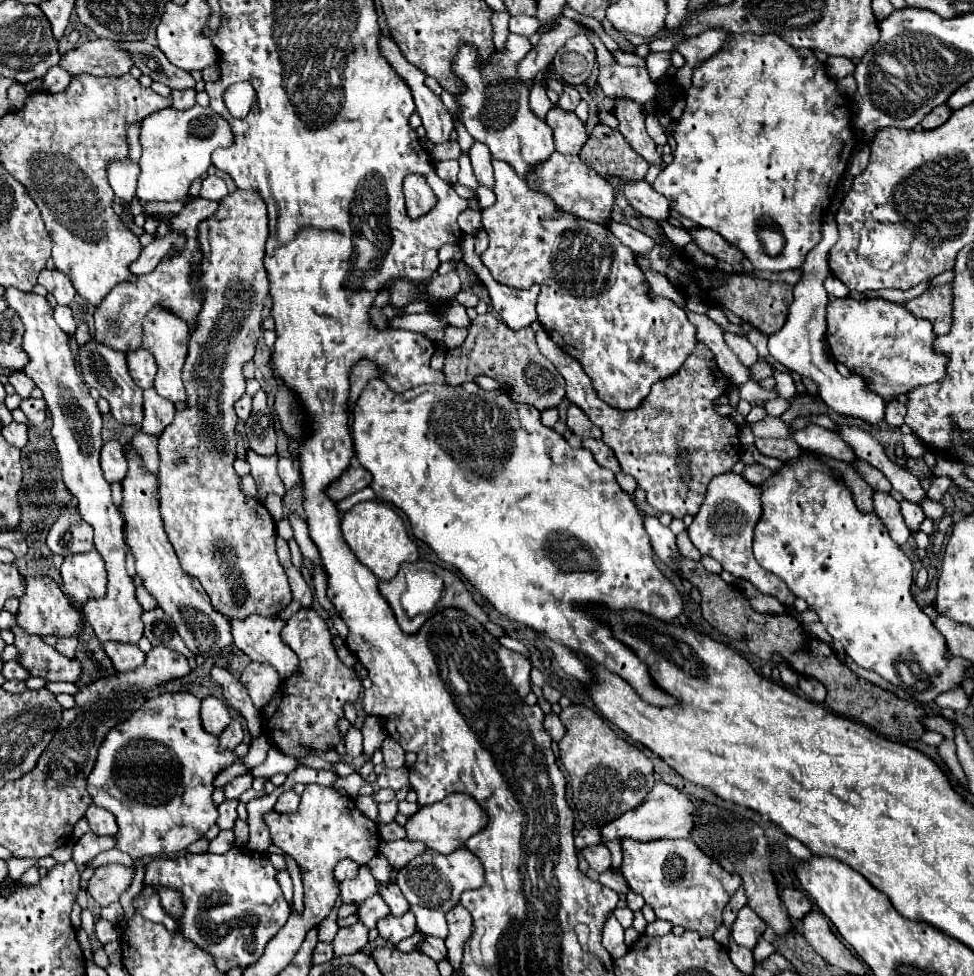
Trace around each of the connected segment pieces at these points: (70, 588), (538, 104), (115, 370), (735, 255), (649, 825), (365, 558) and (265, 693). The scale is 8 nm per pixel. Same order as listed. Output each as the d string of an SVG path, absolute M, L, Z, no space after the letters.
M95 549L89 553L67 555L59 571L63 579L63 589L77 607L81 607L89 599L105 595L107 573L101 555Z
M544 69L536 75L533 89L531 89L531 109L533 109L533 113L535 113L539 119L545 119L549 107L553 107L553 103L549 101L549 97L545 95L545 89L543 89L545 71L547 71L547 69Z
M93 337L89 339L89 343L79 347L77 353L77 363L81 365L81 377L89 387L95 387L101 397L105 397L111 405L111 415L119 421L119 423L141 423L143 419L143 395L141 389L133 383L129 369L127 369L127 355L123 351L115 351L109 349L107 345L97 345L97 341L93 341Z
M691 227L691 229L687 229L687 231L689 231L693 243L695 243L703 253L707 253L707 255L713 255L715 259L725 261L725 263L731 263L731 265L735 265L735 263L739 263L739 261L743 259L741 251L735 249L733 245L729 245L729 243L727 243L721 235L717 235L715 231L705 229L705 227Z
M657 781L655 787L651 789L651 793L647 795L647 799L637 809L631 809L629 813L623 813L609 825L601 827L601 841L605 843L605 841L615 841L615 839L625 839L625 837L631 837L635 841L689 837L689 833L693 831L691 815L697 811L699 811L699 807L697 807L695 799L691 799L691 795L679 791L677 787L673 787L665 781Z
M361 501L353 509L349 509L343 515L341 531L351 547L351 551L357 555L357 559L369 567L377 579L393 579L401 567L401 563L413 563L419 557L417 545L409 539L407 529L403 525L403 519L385 503L381 501Z
M249 665L241 675L241 683L245 685L255 709L261 709L281 685L279 673L271 665Z

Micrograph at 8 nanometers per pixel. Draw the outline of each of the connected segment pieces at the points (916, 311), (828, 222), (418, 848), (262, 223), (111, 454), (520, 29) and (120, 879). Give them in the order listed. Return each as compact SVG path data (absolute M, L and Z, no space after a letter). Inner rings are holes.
M941 285L907 301L905 307L917 317L929 319L937 335L945 335L951 327L951 297L951 285Z
M827 215L821 223L821 241L807 253L803 263L803 275L793 287L793 303L789 307L787 321L781 331L769 337L769 355L785 365L789 371L813 379L819 387L819 397L839 415L857 417L871 425L881 425L885 421L885 401L877 393L869 393L861 377L841 377L835 369L835 361L825 345L825 313L827 313L827 291L823 287L829 273L829 251L837 243L839 231L833 215Z
M381 841L379 843L379 853L389 861L389 865L393 867L391 871L391 879L395 881L395 875L399 873L401 867L405 867L411 857L419 855L425 851L425 845L417 845L417 843L409 843L409 841Z
M233 191L229 193L225 199L219 201L219 209L215 215L211 215L209 219L201 221L199 227L197 227L197 243L199 243L199 251L201 251L201 261L195 265L193 273L191 273L191 285L193 285L193 291L195 293L201 293L201 311L197 315L197 327L195 331L191 333L191 339L189 339L189 355L187 355L187 361L183 365L183 383L185 383L185 389L187 389L187 407L183 411L177 411L175 413L175 419L173 423L161 433L159 437L159 503L161 503L161 517L163 517L163 523L165 523L165 533L181 561L181 569L199 579L203 589L207 591L209 599L211 599L211 605L223 613L227 619L245 619L247 615L265 615L265 617L273 617L277 615L281 609L285 609L289 603L291 603L291 589L289 589L289 583L287 583L287 575L277 559L277 551L275 551L275 539L277 539L277 533L275 533L275 521L273 517L269 515L269 511L265 509L265 505L253 497L247 497L243 495L241 491L241 477L235 473L233 469L233 461L237 459L237 451L235 451L235 445L237 445L237 437L235 437L235 425L237 425L237 415L235 415L235 409L233 409L233 403L237 399L243 397L245 393L245 377L241 373L241 367L253 359L253 353L255 353L255 345L261 337L261 309L263 309L263 301L269 293L269 281L267 281L267 271L263 267L263 255L265 255L265 239L267 239L267 207L263 203L263 199L255 193L255 191Z
M109 439L101 447L101 469L103 475L109 483L113 481L123 481L125 471L127 471L127 461L123 455L123 447L119 441Z
M515 15L515 17L511 17L511 21L509 21L509 31L511 31L511 33L517 33L517 35L531 37L533 33L537 33L537 31L539 31L537 17L529 17L529 15Z
M103 865L97 867L93 877L87 881L87 893L101 905L119 901L119 895L133 883L133 867L123 865Z

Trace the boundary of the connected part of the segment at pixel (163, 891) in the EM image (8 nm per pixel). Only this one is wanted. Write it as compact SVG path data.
M161 887L157 889L157 893L161 895L161 905L177 919L181 917L181 911L183 911L183 905L181 905L181 895L177 895L172 889Z

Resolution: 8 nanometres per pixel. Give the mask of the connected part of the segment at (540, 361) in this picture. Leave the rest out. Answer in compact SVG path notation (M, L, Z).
M491 313L479 315L471 321L469 335L461 345L461 353L459 347L447 351L443 373L447 375L449 385L461 385L465 381L473 381L475 375L487 375L495 379L499 387L513 397L513 401L529 403L539 411L557 407L565 397L565 379L553 367L553 363L539 353L531 327L513 331Z

